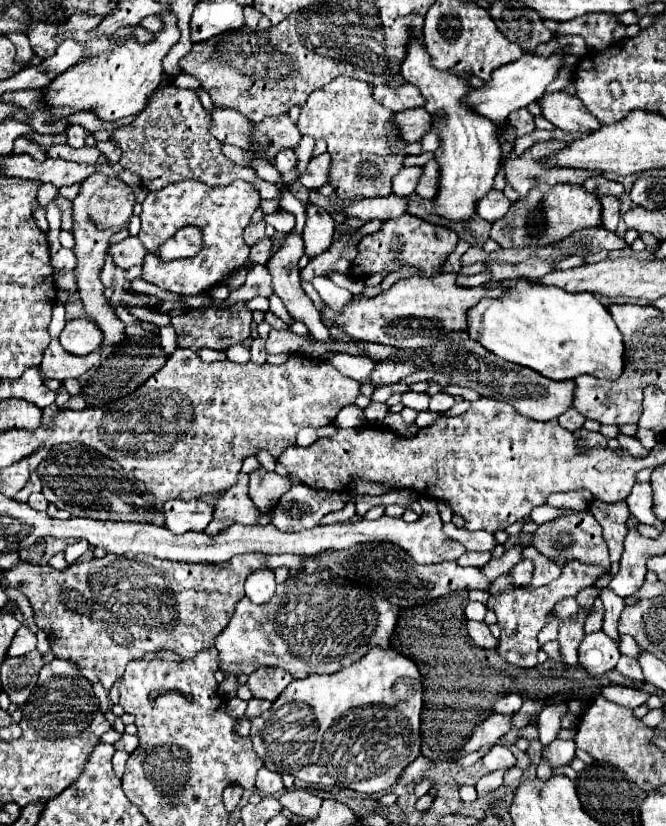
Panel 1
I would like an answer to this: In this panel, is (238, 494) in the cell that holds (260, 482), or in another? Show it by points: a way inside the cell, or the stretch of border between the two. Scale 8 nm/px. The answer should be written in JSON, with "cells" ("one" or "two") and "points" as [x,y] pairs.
{"cells":"two","points":[[248,474],[250,479],[249,495],[251,496],[253,503],[257,506],[257,509],[259,509],[259,511],[262,514]]}

